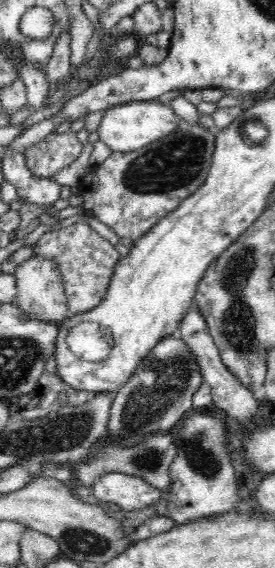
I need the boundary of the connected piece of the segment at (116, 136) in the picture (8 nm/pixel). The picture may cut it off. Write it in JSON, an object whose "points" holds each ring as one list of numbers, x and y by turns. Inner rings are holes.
{"points":[[156,100,131,101,107,108,96,131,99,135,98,140,104,142,112,152,130,152,144,148,154,140,168,136,170,132,176,132,181,121,172,107]]}

